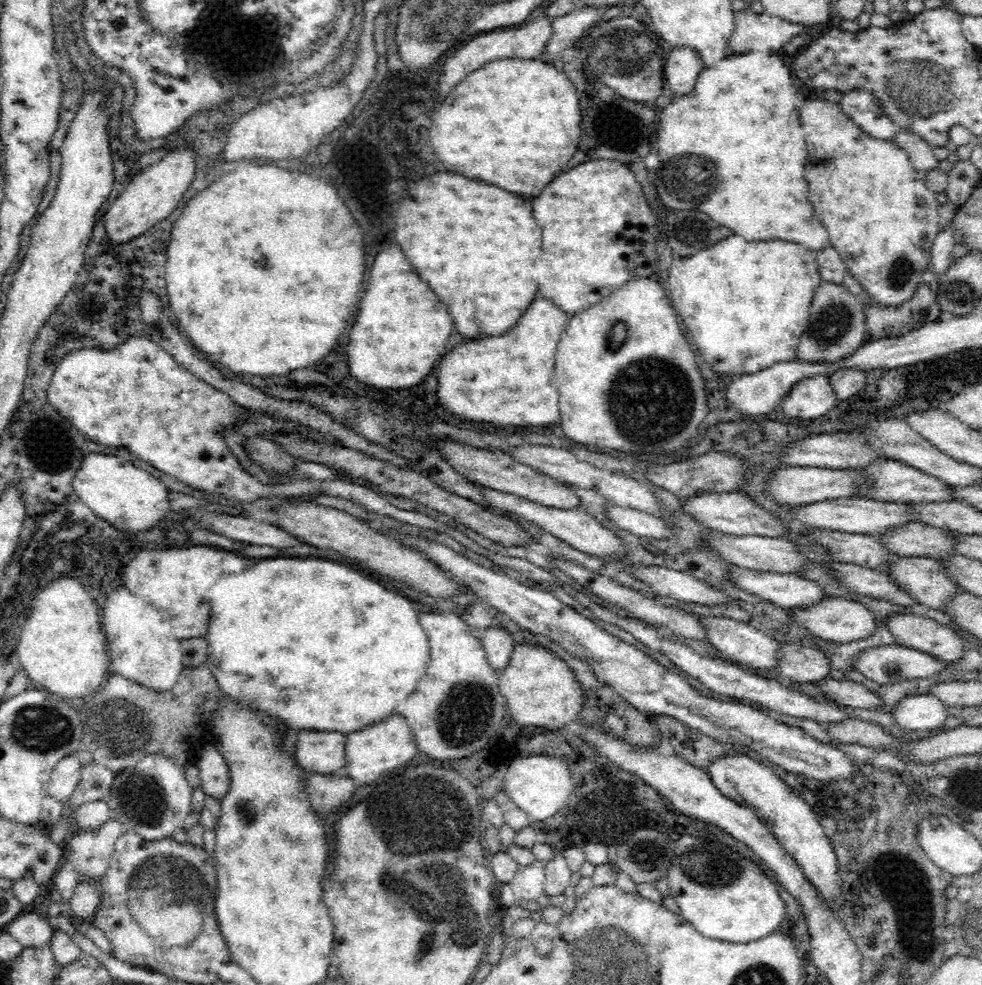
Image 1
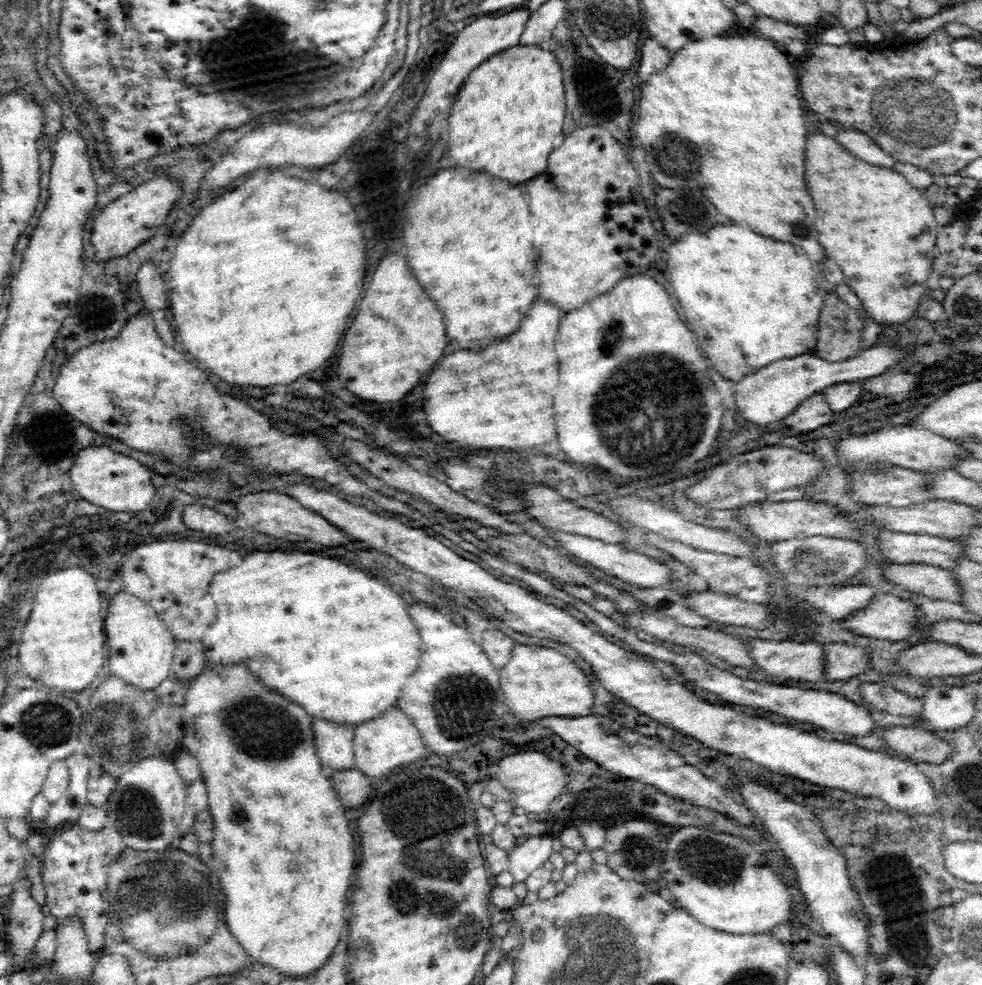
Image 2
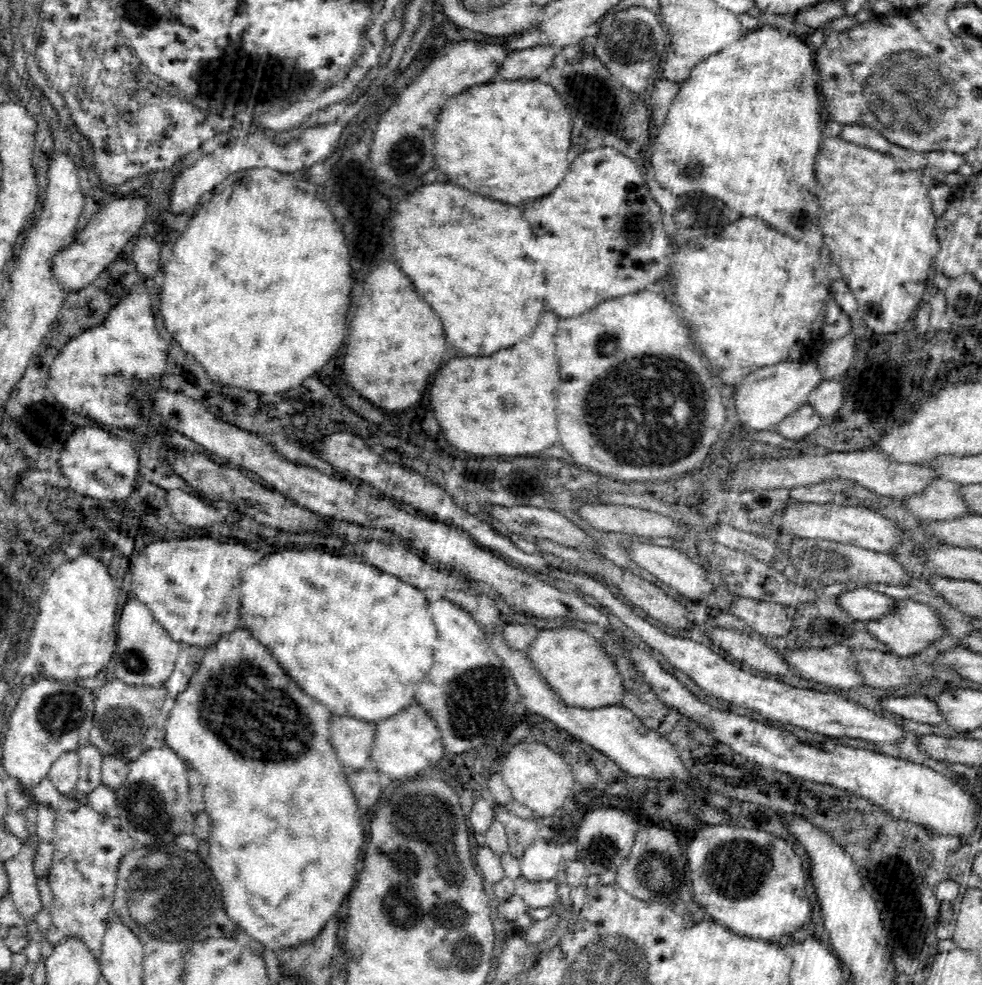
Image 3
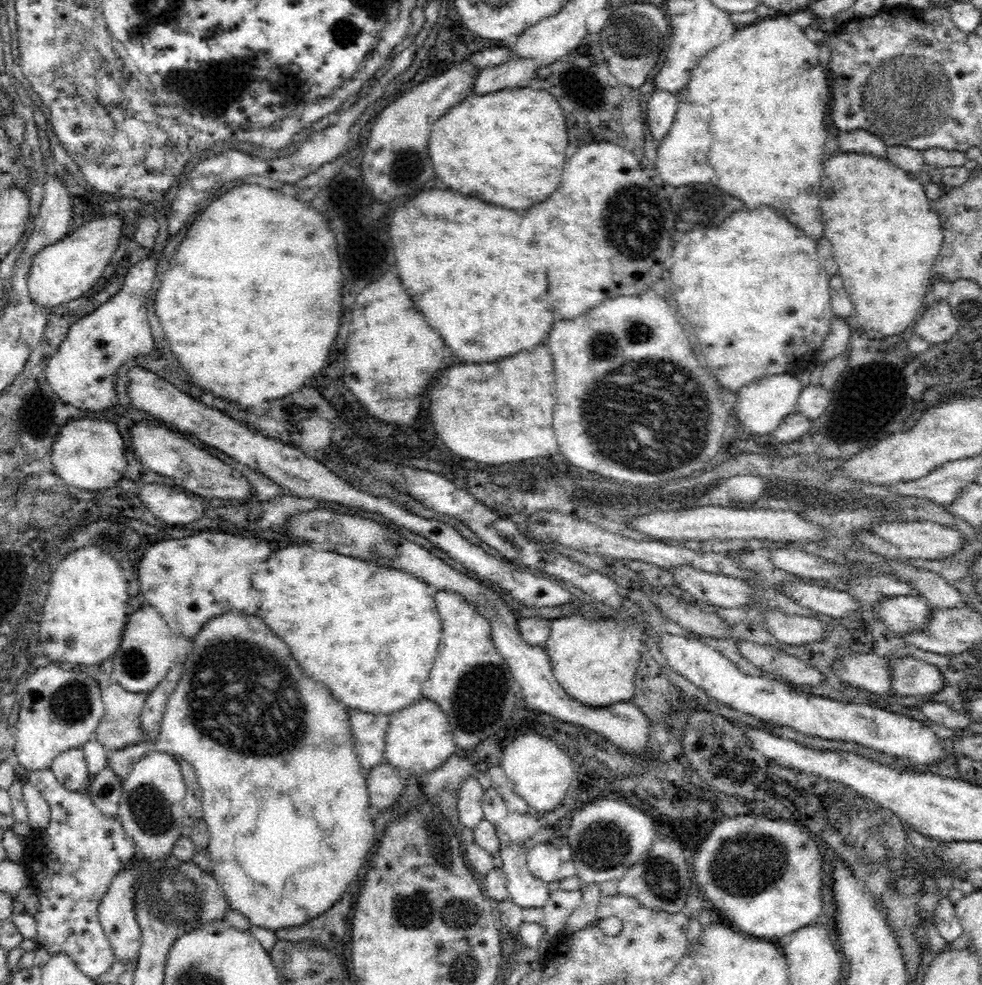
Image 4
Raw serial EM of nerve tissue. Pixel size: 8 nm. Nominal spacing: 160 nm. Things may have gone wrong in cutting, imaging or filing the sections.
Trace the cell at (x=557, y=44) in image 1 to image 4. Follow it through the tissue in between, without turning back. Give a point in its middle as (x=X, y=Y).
(x=516, y=74)

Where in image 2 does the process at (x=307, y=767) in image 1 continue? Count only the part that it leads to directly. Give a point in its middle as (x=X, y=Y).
(x=333, y=740)

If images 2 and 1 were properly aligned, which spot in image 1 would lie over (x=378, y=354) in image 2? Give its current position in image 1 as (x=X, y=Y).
(x=384, y=351)

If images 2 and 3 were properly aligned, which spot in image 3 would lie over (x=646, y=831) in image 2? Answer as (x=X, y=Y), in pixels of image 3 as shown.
(x=659, y=840)

